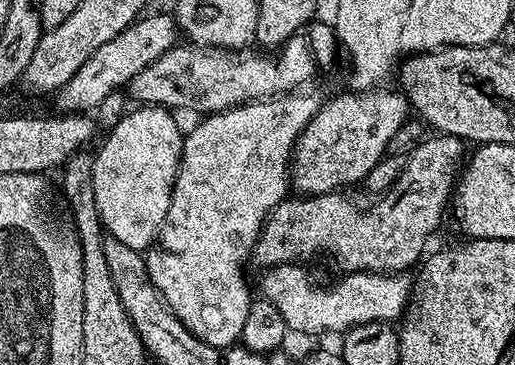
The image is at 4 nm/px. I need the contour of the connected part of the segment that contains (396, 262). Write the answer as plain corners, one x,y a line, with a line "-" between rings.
432,135
432,138
421,140
418,145
410,153
407,154
404,169
402,168
396,174
395,183
385,189
383,193
379,194
375,199
372,199
372,202
367,205
364,201
359,201
356,197
351,197
351,192
348,191
337,191
335,193
319,193
313,197
307,195
292,195
287,199
280,202
279,205
275,205
272,208
271,213
268,214
268,218
264,221
264,225
260,228
260,238
256,241
256,248
254,250
254,261
257,261
258,264
264,265
263,267
271,267
273,265
295,265
297,263
308,263
308,260
311,257
316,257
319,253
325,253
328,257
333,257
338,264
344,268
343,272
345,274
350,273
399,273
403,274
404,269
408,269
416,260
419,262
421,260
420,252
428,245
428,240
432,237
432,232
440,225
440,220
443,219
444,213
446,217
446,210
449,208
450,202
452,200
452,194
458,184
458,174
462,169
462,162
466,157
466,145
465,142
461,141
458,137
450,137
447,135

